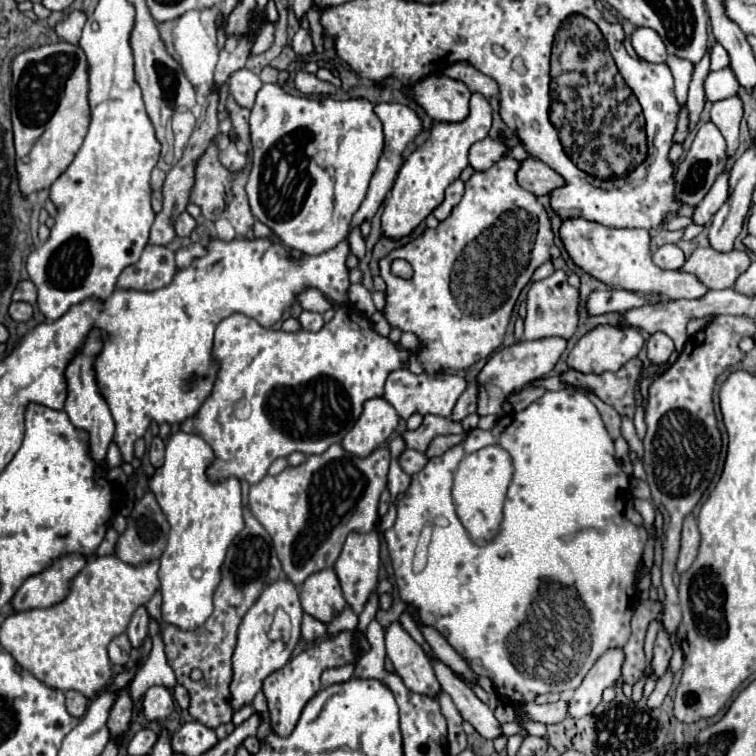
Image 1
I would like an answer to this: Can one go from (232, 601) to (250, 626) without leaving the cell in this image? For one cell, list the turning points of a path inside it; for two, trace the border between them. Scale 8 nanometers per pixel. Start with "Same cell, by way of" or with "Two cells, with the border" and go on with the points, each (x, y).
Two cells, with the border (229, 703), (229, 683), (231, 683), (232, 679), (231, 659), (236, 647), (239, 625), (245, 613), (259, 599), (263, 589), (283, 577)

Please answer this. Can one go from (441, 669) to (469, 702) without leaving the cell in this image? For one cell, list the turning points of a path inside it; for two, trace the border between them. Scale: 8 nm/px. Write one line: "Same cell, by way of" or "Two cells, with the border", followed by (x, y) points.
Same cell, by way of (471, 699)

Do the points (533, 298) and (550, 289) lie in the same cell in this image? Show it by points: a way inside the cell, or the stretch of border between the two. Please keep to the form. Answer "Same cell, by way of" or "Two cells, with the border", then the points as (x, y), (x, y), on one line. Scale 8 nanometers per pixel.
Same cell, by way of (535, 289)

